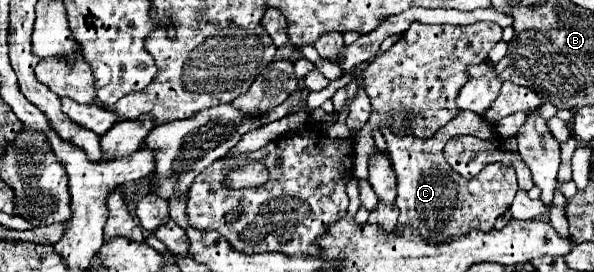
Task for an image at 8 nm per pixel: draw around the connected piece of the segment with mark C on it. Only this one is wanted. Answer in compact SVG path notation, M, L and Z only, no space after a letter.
M405 121L407 133L397 135L389 125L381 125L381 133L387 141L387 151L397 173L397 199L399 223L397 231L403 231L405 225L411 225L423 233L423 239L431 243L443 243L445 239L455 239L467 231L491 231L495 219L503 215L517 193L515 171L503 163L489 163L477 177L463 179L455 173L443 157L441 147L433 147L425 139L411 135L411 125Z

